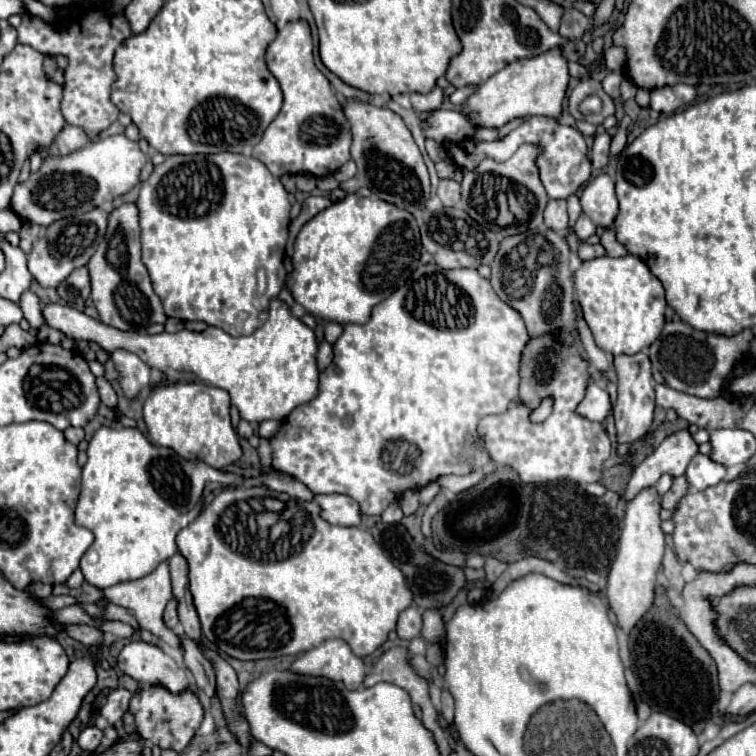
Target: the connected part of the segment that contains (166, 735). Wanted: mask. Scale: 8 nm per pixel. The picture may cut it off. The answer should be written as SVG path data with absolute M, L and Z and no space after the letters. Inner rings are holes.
M147 687L135 693L129 711L135 715L135 727L147 743L159 745L161 749L175 749L179 753L189 745L203 721L203 705L195 693L185 691L181 695L173 695L163 687Z

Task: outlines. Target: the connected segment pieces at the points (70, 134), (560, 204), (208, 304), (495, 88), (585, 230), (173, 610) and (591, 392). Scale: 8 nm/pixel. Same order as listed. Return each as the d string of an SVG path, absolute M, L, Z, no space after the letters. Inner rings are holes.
M65 125L63 131L55 139L55 145L57 145L61 155L67 155L67 153L73 153L73 151L79 151L79 149L87 147L89 145L89 137L85 135L85 131L81 131L81 127Z
M551 199L545 207L545 225L557 233L565 231L569 223L569 217L567 217L567 203L565 201L555 201Z
M217 153L217 155L169 155L161 165L157 165L151 173L151 177L141 183L141 193L137 199L139 207L139 225L141 225L141 259L149 271L151 283L155 293L161 297L167 317L175 317L181 321L205 321L207 325L221 327L229 335L251 335L263 321L265 311L271 299L279 295L279 291L285 285L284 258L286 255L287 239L289 239L289 193L279 181L279 177L271 175L269 169L255 157L247 155L229 155L229 153ZM257 269L265 269L267 273L267 289L265 295L257 295Z
M553 47L541 55L517 59L509 63L505 69L501 69L497 75L489 77L465 101L463 113L471 115L473 123L481 127L501 127L507 121L523 115L547 115L557 119L561 115L567 85L569 85L567 59L561 47Z
M581 213L581 217L577 219L577 223L575 223L575 233L577 233L577 237L581 239L581 241L585 241L587 237L591 237L593 233L595 233L595 223L585 215L585 213Z
M171 599L165 607L165 613L163 613L163 623L169 627L169 629L179 629L179 619L177 619L177 601Z
M591 381L591 383L587 385L587 391L585 391L583 401L577 405L575 411L577 411L581 417L589 419L589 421L601 423L601 421L605 419L605 415L607 415L609 409L611 409L609 393Z

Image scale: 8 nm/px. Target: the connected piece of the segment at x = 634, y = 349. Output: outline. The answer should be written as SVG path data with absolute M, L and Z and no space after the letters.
M633 255L625 257L595 257L583 261L575 271L575 291L583 311L583 319L589 325L599 349L611 355L633 355L649 347L665 325L665 291L645 263Z

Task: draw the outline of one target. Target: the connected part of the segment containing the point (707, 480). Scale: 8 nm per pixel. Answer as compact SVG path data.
M697 453L689 467L687 467L687 473L685 473L687 481L689 481L689 487L693 489L707 489L707 487L713 487L717 483L721 483L725 477L727 477L727 469L725 465L717 463L711 459L711 455L703 455L703 453Z

